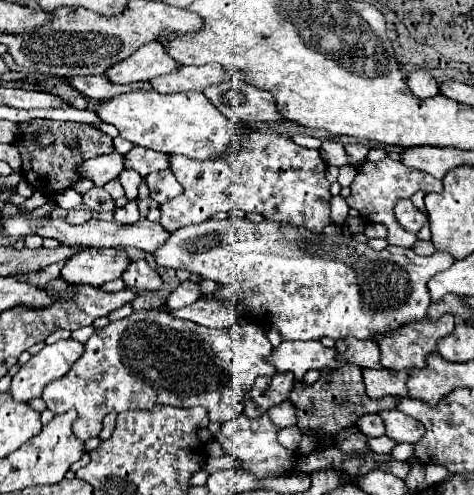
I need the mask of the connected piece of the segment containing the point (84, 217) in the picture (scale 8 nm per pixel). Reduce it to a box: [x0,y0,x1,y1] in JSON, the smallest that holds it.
[65,209,93,225]

